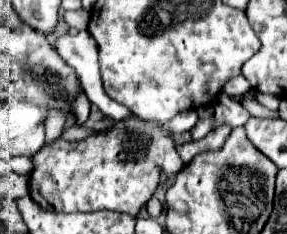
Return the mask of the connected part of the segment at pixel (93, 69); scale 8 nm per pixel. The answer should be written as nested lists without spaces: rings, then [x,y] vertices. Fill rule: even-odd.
[[[80,31],[76,36],[63,36],[61,40],[56,41],[55,48],[63,60],[71,68],[75,68],[89,100],[97,104],[105,116],[113,120],[123,120],[131,116],[127,108],[113,102],[105,94],[99,76],[99,64],[97,64],[97,44],[88,31]]]

